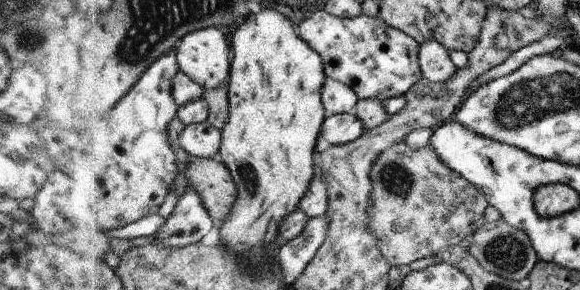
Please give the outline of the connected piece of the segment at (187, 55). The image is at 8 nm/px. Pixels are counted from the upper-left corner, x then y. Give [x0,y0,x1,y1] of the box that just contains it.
[177,27,234,90]

